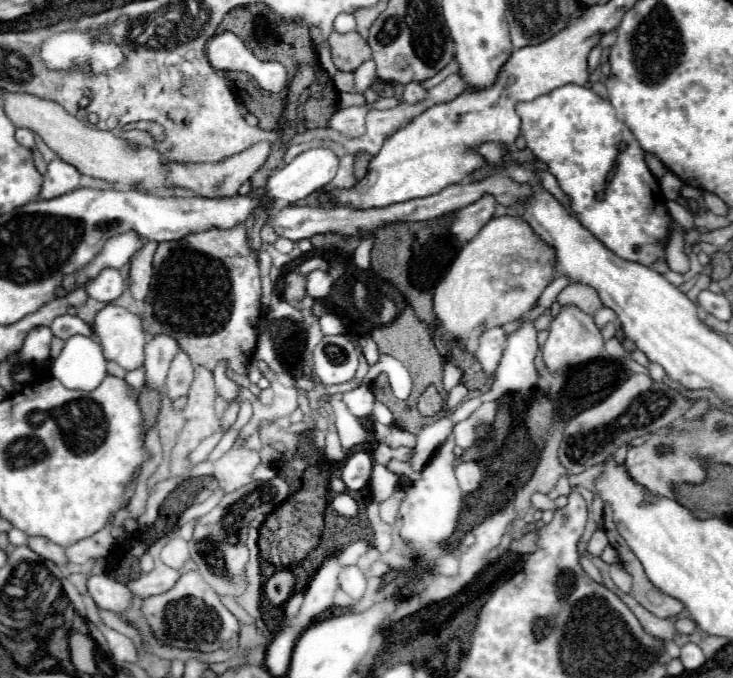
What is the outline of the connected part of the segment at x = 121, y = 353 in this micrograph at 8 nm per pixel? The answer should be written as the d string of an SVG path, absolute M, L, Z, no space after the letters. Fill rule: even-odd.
M106 305L104 309L98 311L92 331L100 337L102 341L102 349L104 349L104 357L110 361L116 361L120 367L124 367L126 371L132 371L136 367L140 367L144 363L144 345L146 345L146 331L142 329L142 319L134 313L130 313L128 309L120 307L120 305Z

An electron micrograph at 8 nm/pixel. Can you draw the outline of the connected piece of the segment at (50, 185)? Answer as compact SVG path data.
M54 159L48 163L48 171L44 175L44 185L40 191L40 199L54 199L64 193L70 193L80 187L80 173L70 163L62 159Z

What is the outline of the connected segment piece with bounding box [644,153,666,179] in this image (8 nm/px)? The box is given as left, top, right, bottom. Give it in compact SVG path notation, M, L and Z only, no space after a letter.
M646 153L646 155L644 155L644 161L646 161L648 169L654 173L654 177L656 177L656 179L660 179L660 177L666 173L666 167L664 167L664 163L662 163L658 157L654 157L654 155Z

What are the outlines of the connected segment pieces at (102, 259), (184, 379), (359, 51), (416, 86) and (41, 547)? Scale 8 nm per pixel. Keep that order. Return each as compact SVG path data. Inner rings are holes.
M120 233L118 237L110 237L106 245L102 247L102 253L90 261L90 265L84 265L76 273L76 287L84 287L86 281L94 279L102 269L122 269L138 249L142 249L144 241L138 237L138 233Z
M180 351L170 365L164 391L170 399L178 399L188 393L192 381L194 381L194 363L190 361L188 353Z
M334 31L328 41L332 47L334 65L340 71L354 71L364 61L372 59L372 51L370 51L368 43L356 31L346 33L346 35L340 35Z
M408 83L404 87L404 101L406 103L418 103L426 99L426 89L422 89L420 83Z
M28 537L28 547L30 547L34 553L38 553L40 557L54 561L56 565L66 565L66 563L68 563L66 553L64 553L64 547L48 541L46 537Z

